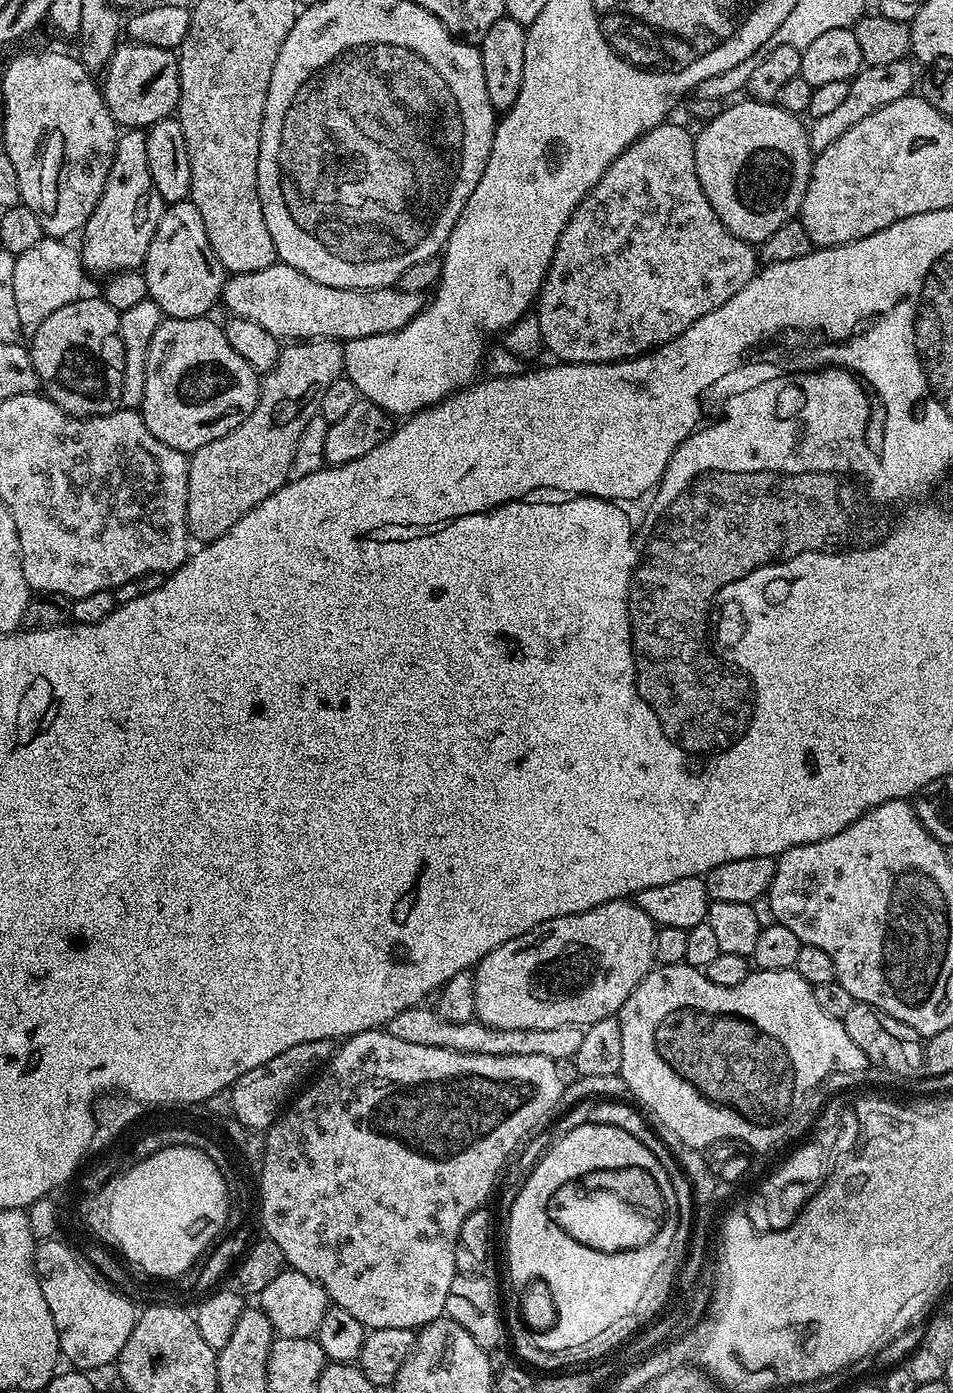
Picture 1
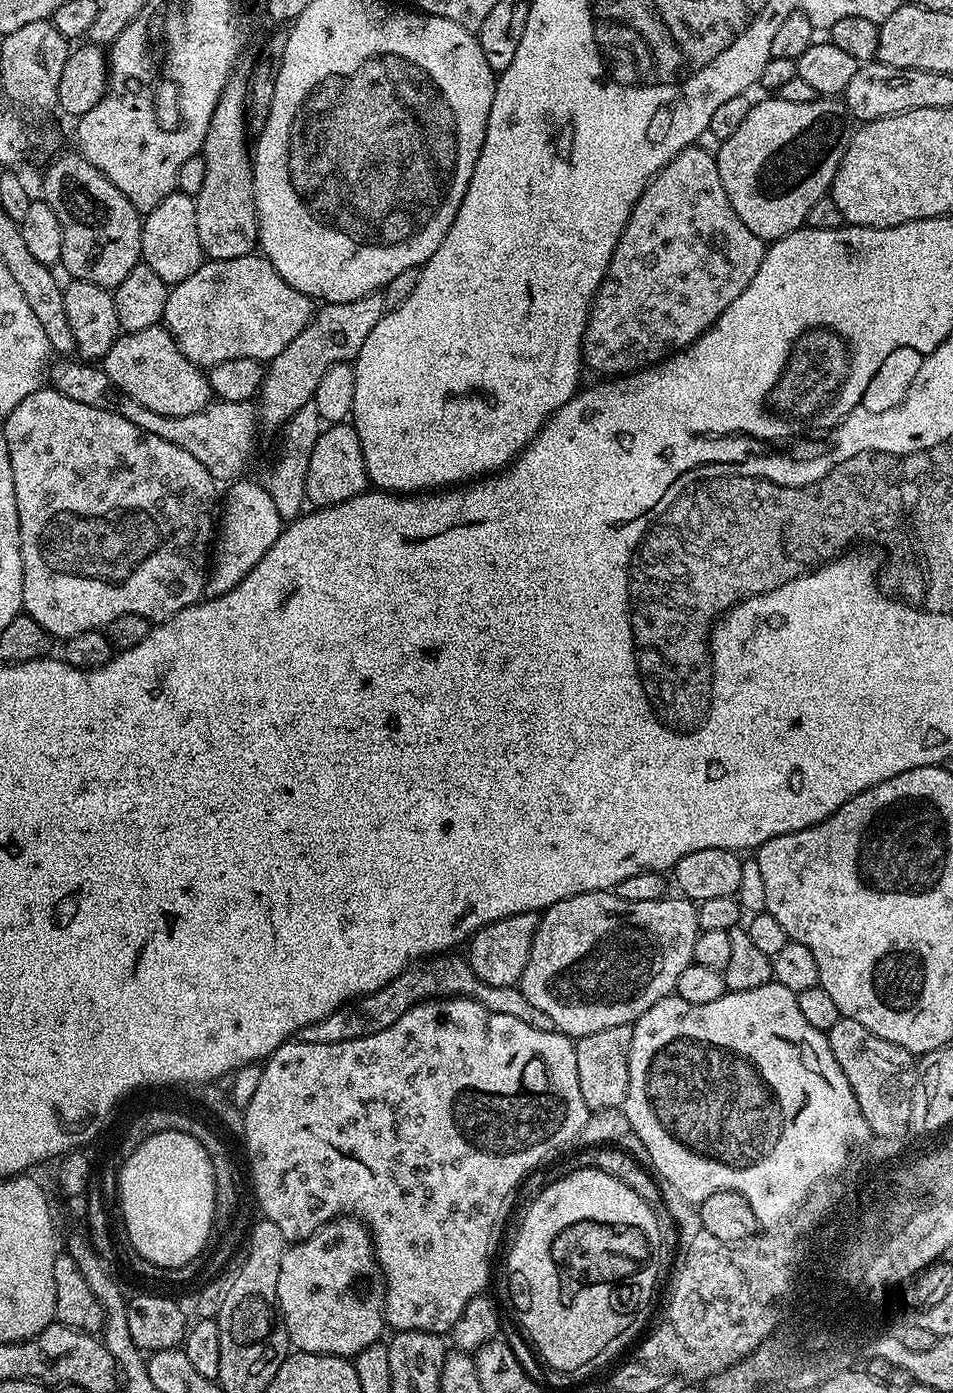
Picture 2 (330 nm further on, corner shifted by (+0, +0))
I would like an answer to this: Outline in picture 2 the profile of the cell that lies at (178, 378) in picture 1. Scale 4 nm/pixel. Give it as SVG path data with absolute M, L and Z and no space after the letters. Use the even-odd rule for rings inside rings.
M163 326L125 332L116 337L102 361L104 372L134 402L154 410L154 414L185 416L202 410L213 399L205 369L190 362L176 345L172 333Z

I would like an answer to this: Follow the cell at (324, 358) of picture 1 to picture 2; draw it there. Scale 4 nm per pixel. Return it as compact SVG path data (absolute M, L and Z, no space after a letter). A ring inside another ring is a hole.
M372 292L369 296L358 298L354 302L338 302L324 304L315 309L312 321L278 354L267 361L264 381L258 393L258 420L261 425L279 429L285 425L295 413L314 399L318 390L318 382L322 382L322 374L335 364L347 364L355 361L362 350L362 342L378 326L386 309L384 298L380 292Z

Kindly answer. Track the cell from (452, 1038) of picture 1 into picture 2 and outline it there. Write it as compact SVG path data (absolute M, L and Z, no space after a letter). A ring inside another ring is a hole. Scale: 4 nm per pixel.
M437 954L413 963L405 972L394 977L385 988L380 988L377 992L369 992L366 996L358 996L341 1008L335 1008L326 1018L303 1028L298 1033L299 1043L329 1044L366 1038L398 1022L398 1018L406 1014L406 1010L410 1010L415 1004L437 998L477 1000L479 1004L486 1006L486 1010L494 1014L510 1014L510 1018L518 1018L518 1022L526 1022L526 1026L534 1026L534 1030L556 1031L554 1021L547 1014L542 1014L542 1010L536 1009L531 1002L526 1002L519 987L499 988L484 984L476 977L463 955L452 955L456 954Z

